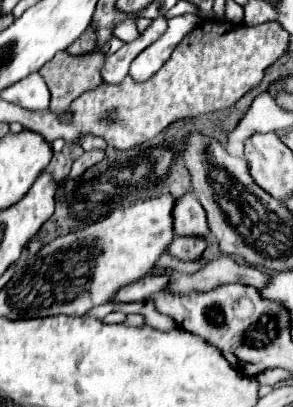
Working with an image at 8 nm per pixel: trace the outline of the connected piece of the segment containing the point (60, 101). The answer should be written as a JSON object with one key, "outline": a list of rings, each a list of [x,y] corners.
{"outline":[[[62,51],[56,59],[52,59],[52,63],[46,63],[38,73],[50,89],[50,109],[58,115],[68,115],[70,103],[80,93],[100,85],[102,61],[104,55],[100,51],[82,57],[72,57]]]}

